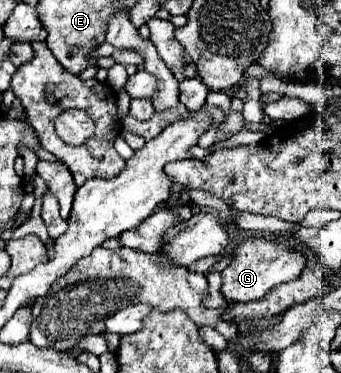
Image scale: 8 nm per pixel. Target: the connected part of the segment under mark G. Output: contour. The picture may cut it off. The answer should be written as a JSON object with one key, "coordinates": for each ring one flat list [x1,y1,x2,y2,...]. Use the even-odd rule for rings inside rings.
{"coordinates":[[252,238,242,242,234,250,232,264,222,272,222,296,226,302,252,302,264,298,274,286,296,280,304,270,306,258,298,248,288,248,288,244,278,244,270,238]]}

